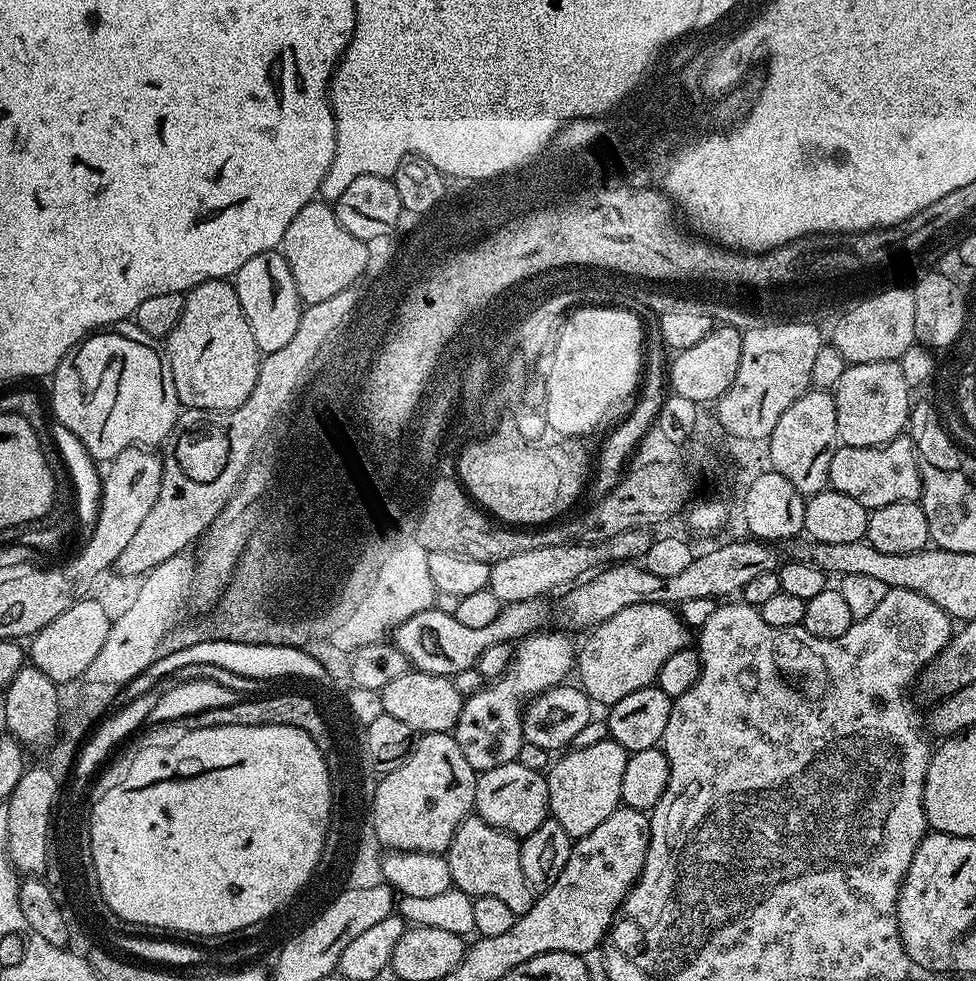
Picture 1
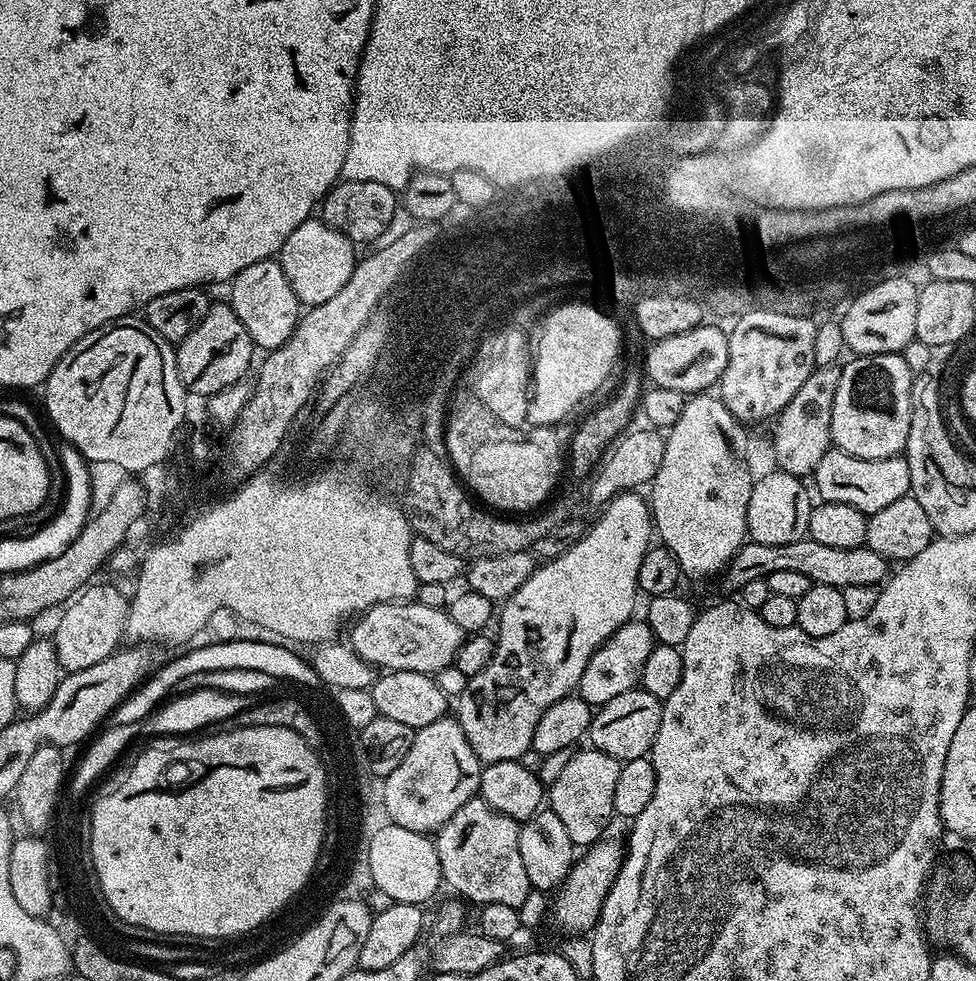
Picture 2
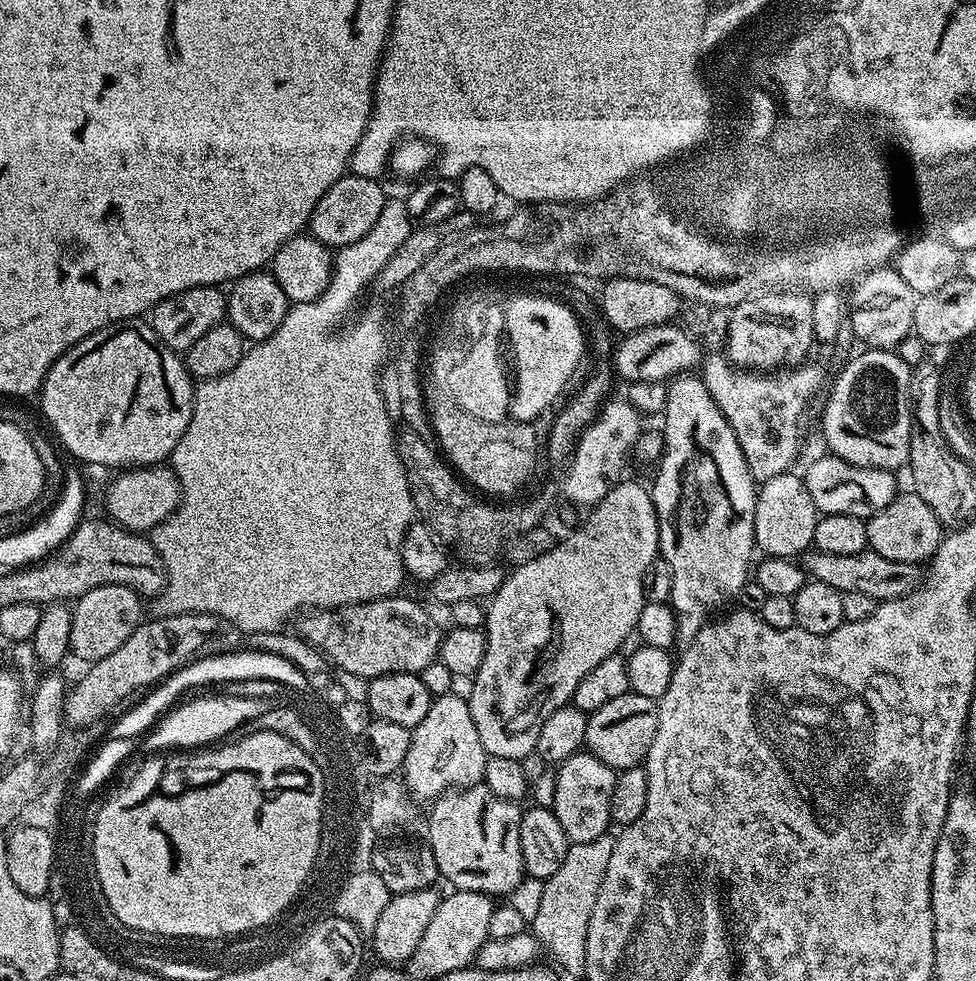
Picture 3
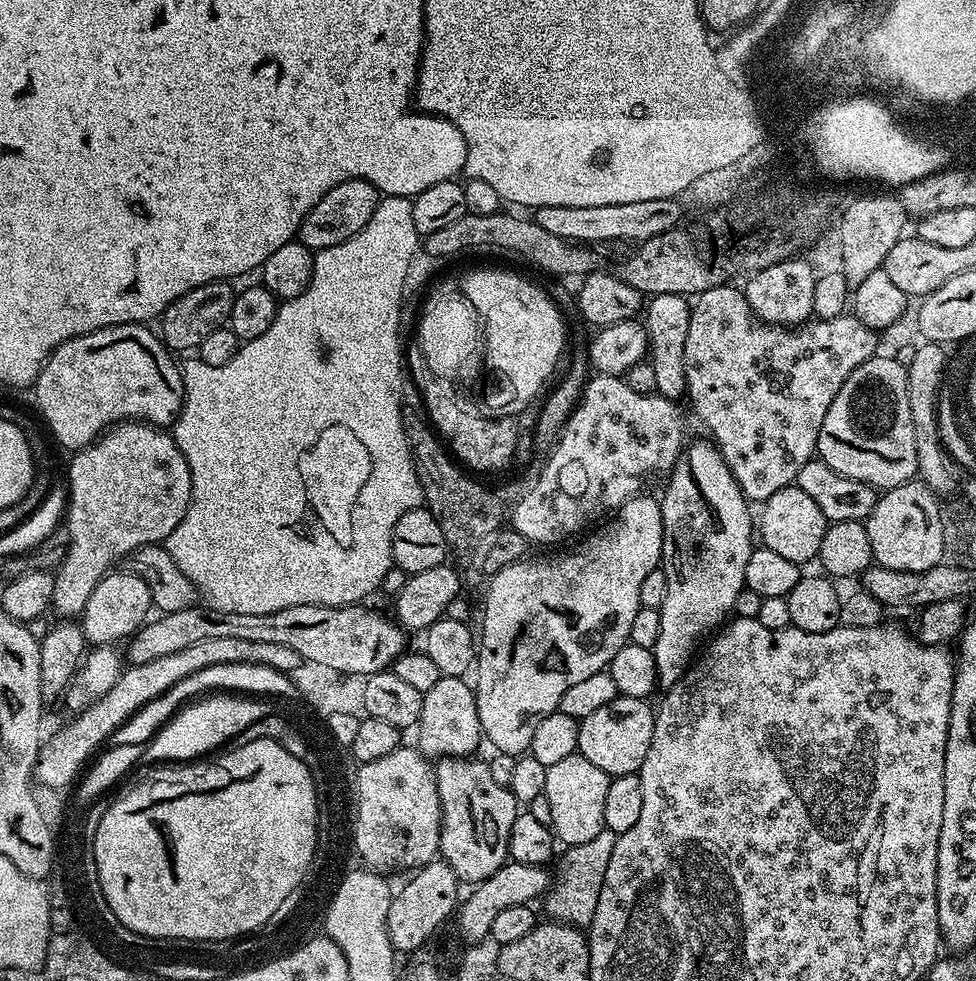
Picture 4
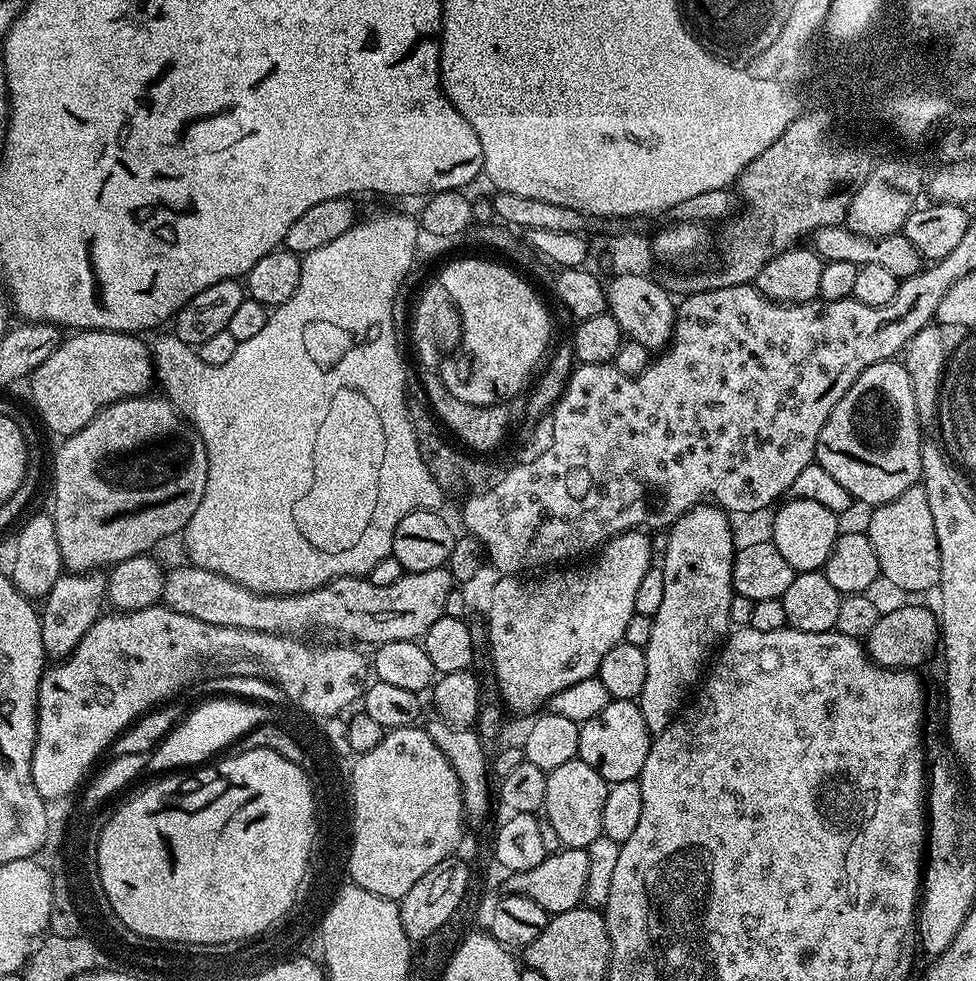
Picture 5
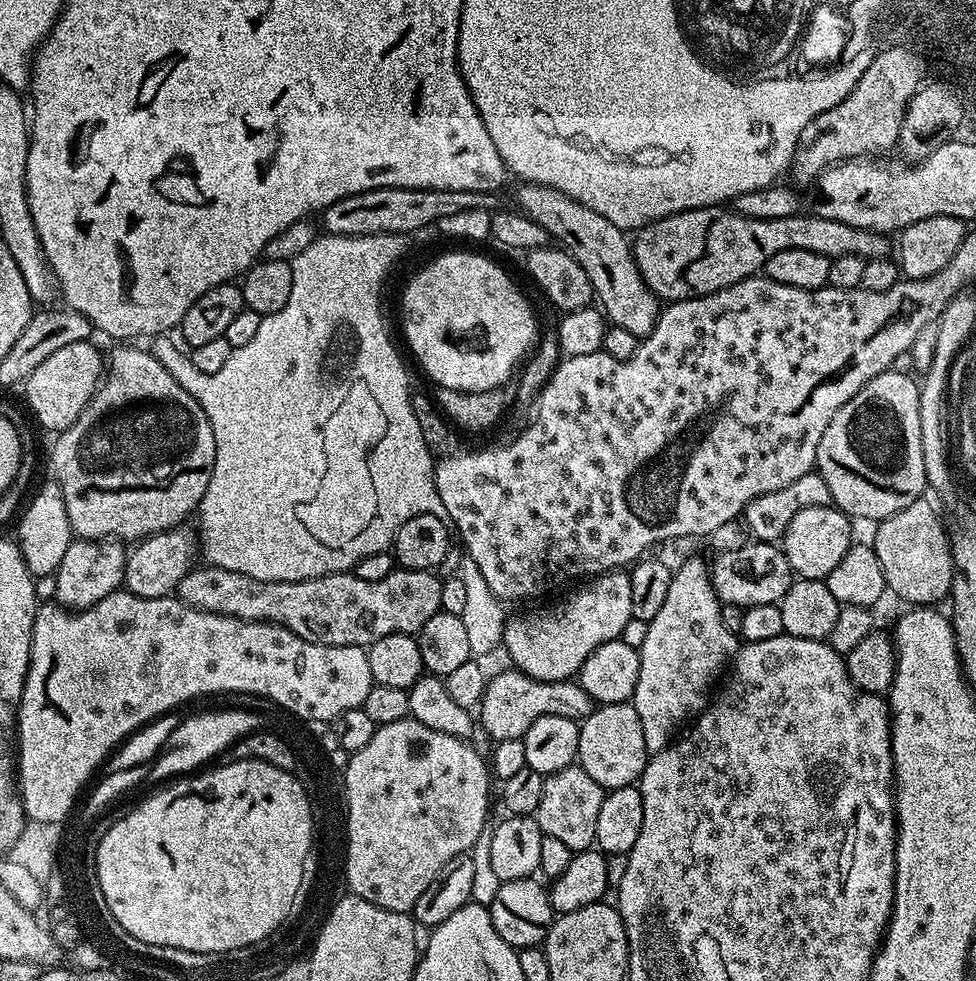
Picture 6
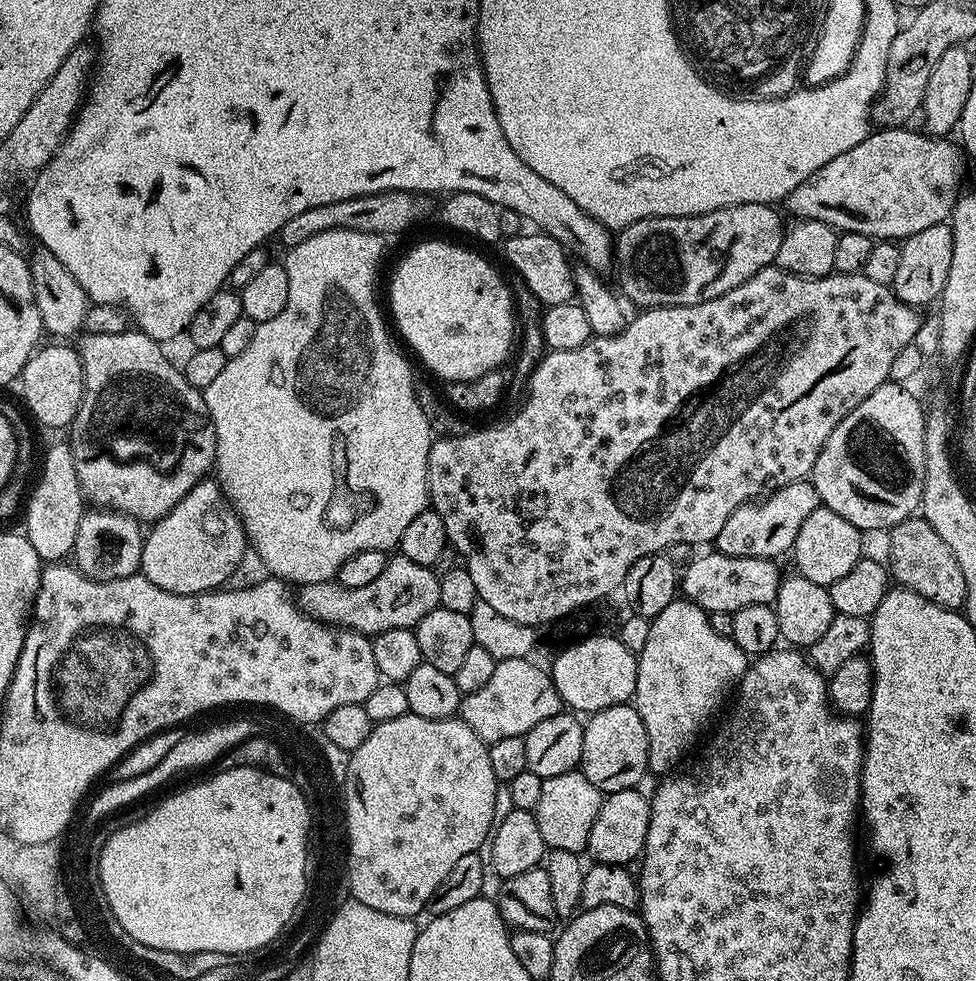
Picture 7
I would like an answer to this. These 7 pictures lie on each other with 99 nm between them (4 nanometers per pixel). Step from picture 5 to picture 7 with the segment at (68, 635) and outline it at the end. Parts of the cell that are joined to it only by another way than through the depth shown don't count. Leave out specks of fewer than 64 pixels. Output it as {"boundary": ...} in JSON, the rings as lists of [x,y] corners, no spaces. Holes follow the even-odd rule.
{"boundary":[[[96,506],[85,511],[84,517],[78,522],[78,534],[74,538],[70,556],[74,567],[89,580],[130,578],[140,572],[144,538],[141,521],[114,508]]]}

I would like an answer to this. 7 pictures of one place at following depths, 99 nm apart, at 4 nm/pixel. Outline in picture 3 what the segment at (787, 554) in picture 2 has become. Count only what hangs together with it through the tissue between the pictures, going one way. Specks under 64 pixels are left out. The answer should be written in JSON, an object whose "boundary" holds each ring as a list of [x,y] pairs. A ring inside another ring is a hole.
{"boundary":[[[869,548],[850,555],[810,550],[803,555],[802,566],[813,579],[833,586],[839,592],[870,594],[878,602],[905,596],[912,592],[922,579],[921,569],[917,565],[893,562]]]}

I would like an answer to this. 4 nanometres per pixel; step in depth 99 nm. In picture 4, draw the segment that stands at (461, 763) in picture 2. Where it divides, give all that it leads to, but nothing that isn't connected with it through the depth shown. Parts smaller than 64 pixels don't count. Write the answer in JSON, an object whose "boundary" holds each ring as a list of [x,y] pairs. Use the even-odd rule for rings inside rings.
{"boundary":[[[441,676],[440,680],[434,682],[434,686],[430,686],[430,690],[424,693],[418,731],[420,731],[419,751],[429,758],[471,757],[475,753],[472,751],[482,744],[473,685],[459,676]]]}

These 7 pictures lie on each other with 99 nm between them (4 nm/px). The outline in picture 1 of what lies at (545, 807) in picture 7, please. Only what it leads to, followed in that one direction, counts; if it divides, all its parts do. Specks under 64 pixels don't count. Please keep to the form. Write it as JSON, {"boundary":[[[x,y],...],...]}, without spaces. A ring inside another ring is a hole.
{"boundary":[[[607,738],[594,746],[565,751],[561,755],[564,757],[547,769],[548,811],[551,819],[556,820],[568,836],[579,838],[590,834],[590,830],[606,822],[606,818],[621,807],[622,773],[626,771],[629,755],[618,742]]]}

